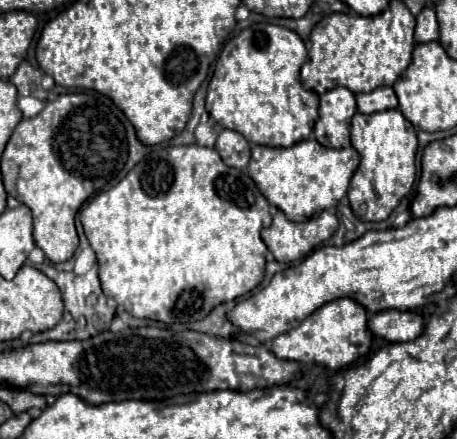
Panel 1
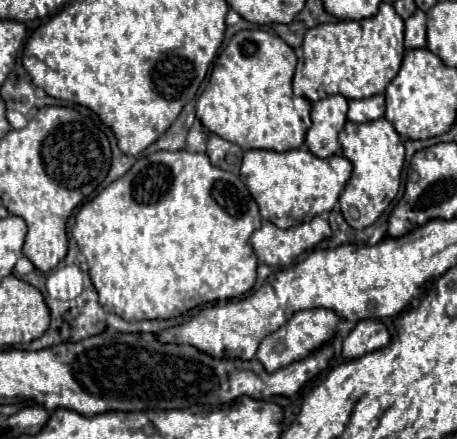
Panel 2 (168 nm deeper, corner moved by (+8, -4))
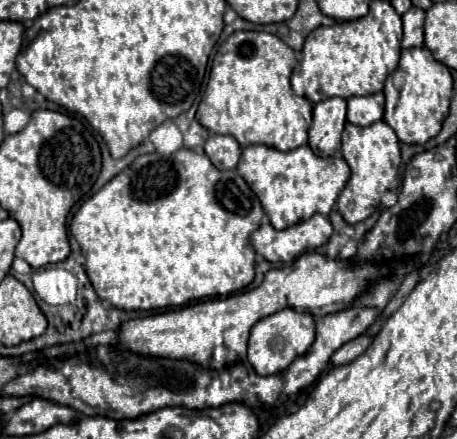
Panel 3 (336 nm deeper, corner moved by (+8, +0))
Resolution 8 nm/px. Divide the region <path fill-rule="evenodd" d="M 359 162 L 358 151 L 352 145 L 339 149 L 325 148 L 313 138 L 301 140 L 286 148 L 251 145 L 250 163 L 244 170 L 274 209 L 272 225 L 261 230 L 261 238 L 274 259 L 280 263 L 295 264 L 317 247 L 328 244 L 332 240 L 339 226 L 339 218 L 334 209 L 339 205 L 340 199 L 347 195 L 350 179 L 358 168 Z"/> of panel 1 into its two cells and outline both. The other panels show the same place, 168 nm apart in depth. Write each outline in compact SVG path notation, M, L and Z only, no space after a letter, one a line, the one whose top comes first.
M311 138L286 148L251 145L250 163L244 170L254 180L259 192L268 200L272 209L281 210L291 222L300 222L320 215L323 210L336 209L340 199L347 195L350 179L358 168L359 162L358 151L352 145L339 149L325 148L316 139Z
M279 209L274 210L272 215L272 225L261 230L261 238L264 240L268 251L273 254L273 258L280 263L295 264L295 262L301 261L317 247L328 244L339 226L339 218L337 218L334 210L323 210L320 215L311 217L308 221L300 222L291 222Z

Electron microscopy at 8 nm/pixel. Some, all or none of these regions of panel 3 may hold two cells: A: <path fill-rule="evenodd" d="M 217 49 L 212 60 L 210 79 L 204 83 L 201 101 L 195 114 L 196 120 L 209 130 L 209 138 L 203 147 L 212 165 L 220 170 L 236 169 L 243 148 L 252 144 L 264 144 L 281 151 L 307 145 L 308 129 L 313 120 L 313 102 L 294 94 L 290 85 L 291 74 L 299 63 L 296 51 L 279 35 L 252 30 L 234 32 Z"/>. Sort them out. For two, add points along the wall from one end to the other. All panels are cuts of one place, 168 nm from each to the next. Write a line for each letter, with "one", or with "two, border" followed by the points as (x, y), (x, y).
A: two, border (210, 134), (212, 132), (229, 134), (242, 148)

